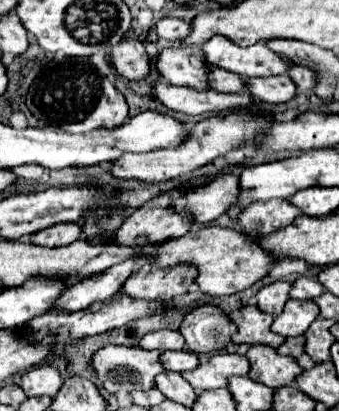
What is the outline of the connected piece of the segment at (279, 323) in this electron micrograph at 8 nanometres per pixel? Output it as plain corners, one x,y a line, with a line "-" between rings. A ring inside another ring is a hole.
289,299
283,313
275,317
271,329
283,337
297,337
303,335
317,317
319,317
319,309
313,301

